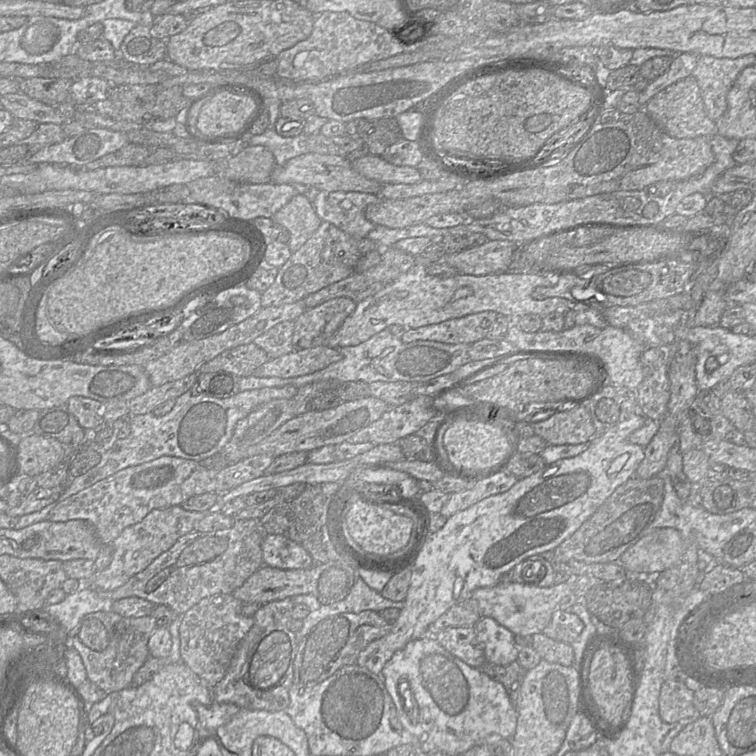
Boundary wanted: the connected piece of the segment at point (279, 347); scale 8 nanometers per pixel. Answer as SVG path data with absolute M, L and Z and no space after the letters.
M283 321L253 340L270 359L288 354L294 350L294 321Z

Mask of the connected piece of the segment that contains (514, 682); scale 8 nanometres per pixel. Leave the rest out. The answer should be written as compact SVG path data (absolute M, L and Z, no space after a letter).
M514 661L506 666L485 662L479 669L492 680L503 685L513 708L518 712L518 699L527 670L518 661Z

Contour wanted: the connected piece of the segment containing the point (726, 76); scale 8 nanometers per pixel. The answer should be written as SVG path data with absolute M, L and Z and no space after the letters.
M699 55L697 65L692 72L692 76L696 79L698 83L698 87L702 92L702 99L703 99L703 92L707 90L719 90L722 87L727 87L730 89L733 82L740 74L740 71L743 70L743 65L746 65L744 63L745 63L745 56L738 57L738 58L716 58L713 56Z

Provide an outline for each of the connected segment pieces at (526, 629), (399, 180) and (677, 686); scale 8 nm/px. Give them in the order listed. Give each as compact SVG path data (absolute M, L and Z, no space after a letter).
M571 574L570 580L565 583L543 588L516 582L499 582L492 587L475 589L471 594L471 598L477 601L481 617L493 618L515 636L532 636L543 632L555 611L569 610L578 602L576 575Z
M368 154L352 161L351 165L362 176L380 184L415 184L422 180L416 167L396 166L376 155Z
M664 680L659 694L659 714L666 723L695 719L699 713L694 705L694 691L684 682Z

